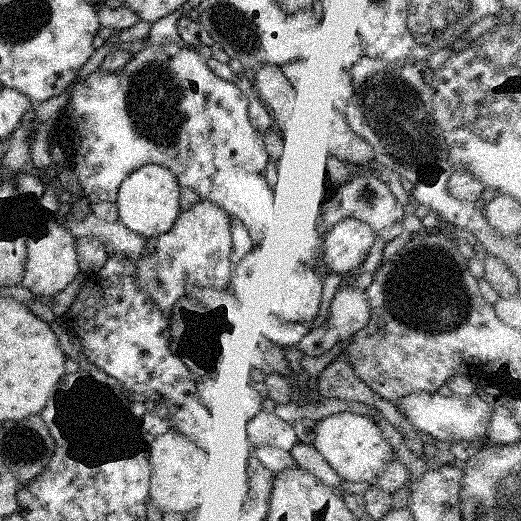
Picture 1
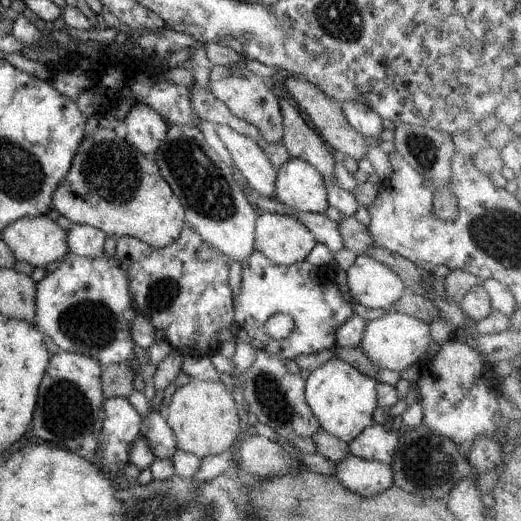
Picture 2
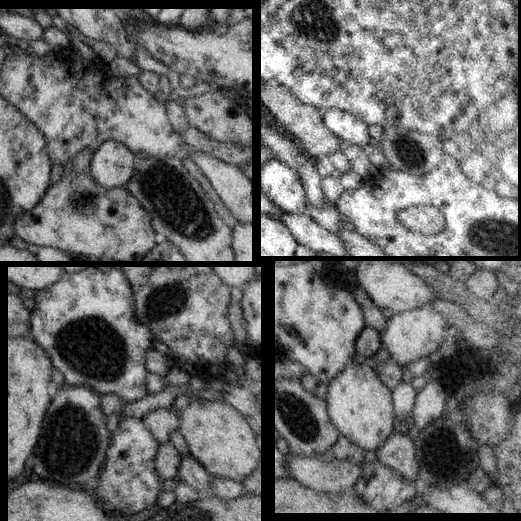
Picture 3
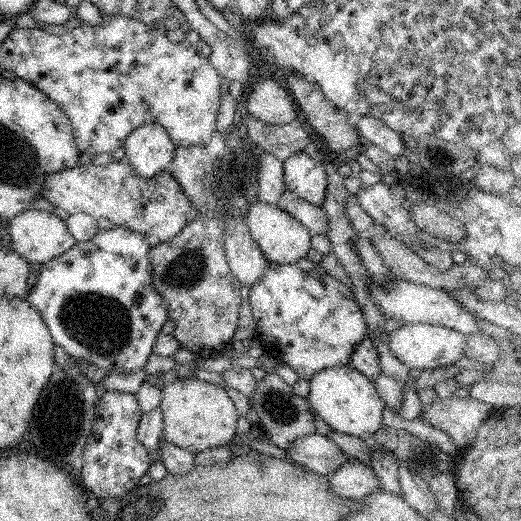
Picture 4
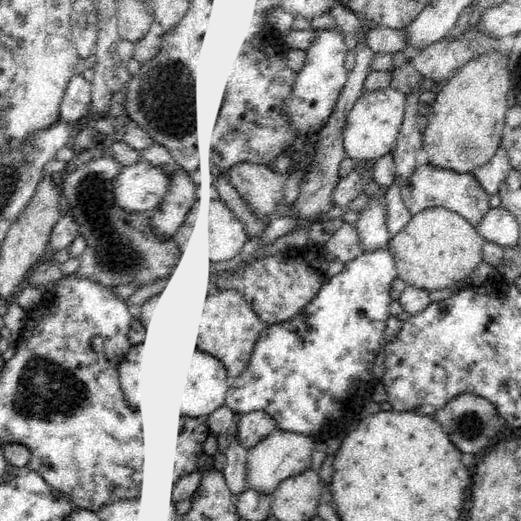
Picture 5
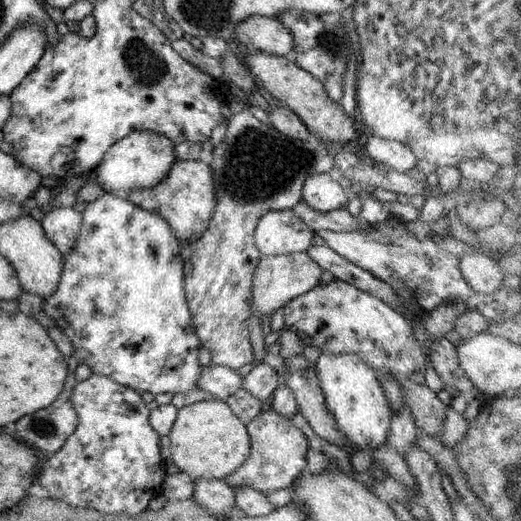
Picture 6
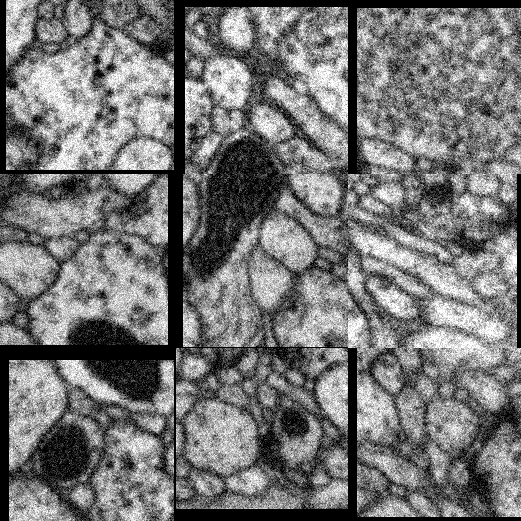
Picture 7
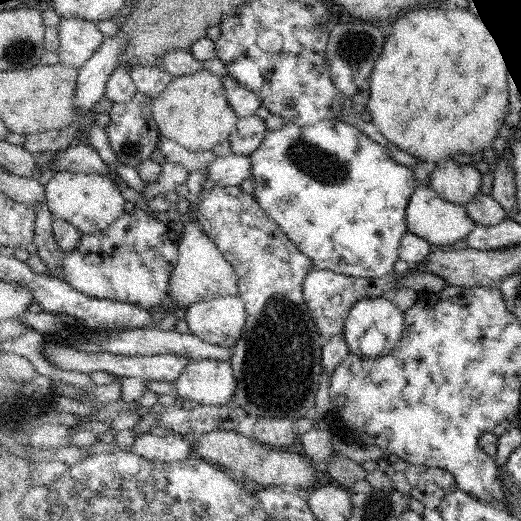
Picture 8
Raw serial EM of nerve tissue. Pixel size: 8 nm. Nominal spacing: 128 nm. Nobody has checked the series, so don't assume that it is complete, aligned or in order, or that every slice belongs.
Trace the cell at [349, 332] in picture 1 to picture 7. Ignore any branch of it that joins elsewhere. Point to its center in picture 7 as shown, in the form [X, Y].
[271, 285]

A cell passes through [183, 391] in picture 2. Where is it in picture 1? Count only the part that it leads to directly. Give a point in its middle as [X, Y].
[181, 476]

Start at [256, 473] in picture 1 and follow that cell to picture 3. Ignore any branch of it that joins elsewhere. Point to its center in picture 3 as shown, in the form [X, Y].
[301, 419]

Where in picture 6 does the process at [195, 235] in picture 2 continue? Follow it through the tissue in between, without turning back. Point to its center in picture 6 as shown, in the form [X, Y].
[264, 169]

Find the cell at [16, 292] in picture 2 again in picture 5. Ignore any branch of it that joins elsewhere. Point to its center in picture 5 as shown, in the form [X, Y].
[295, 500]

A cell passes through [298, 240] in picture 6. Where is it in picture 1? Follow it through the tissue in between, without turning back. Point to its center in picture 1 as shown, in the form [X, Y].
[293, 293]

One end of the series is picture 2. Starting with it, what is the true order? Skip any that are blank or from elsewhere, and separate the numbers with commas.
2, 3, 4, 7, 8, 6, 5, 1

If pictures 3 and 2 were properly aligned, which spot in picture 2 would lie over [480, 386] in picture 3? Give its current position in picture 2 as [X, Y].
[472, 403]

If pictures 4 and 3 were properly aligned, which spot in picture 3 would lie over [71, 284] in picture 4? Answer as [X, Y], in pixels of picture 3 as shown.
[70, 312]

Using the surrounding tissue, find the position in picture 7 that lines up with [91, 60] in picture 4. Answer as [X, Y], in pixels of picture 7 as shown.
[84, 79]

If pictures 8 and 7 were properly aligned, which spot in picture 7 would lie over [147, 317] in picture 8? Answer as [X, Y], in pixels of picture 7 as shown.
[344, 277]

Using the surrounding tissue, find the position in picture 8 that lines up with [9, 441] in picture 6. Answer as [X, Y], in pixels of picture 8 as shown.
[386, 10]

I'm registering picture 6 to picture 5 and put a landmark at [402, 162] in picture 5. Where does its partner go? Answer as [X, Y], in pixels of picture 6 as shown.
[303, 427]

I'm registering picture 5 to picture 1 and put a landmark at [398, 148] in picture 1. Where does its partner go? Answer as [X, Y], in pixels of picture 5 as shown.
[33, 170]

